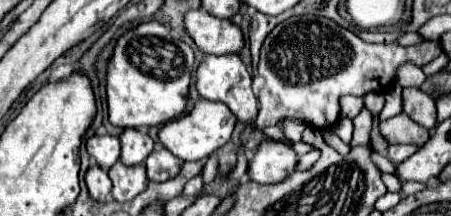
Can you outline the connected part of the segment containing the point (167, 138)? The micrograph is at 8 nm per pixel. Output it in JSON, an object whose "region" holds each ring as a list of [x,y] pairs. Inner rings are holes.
{"region":[[[201,98],[187,116],[165,124],[159,130],[159,138],[161,138],[163,146],[167,150],[171,150],[179,160],[183,160],[183,162],[187,162],[187,160],[201,160],[201,158],[211,156],[215,150],[219,150],[231,138],[235,122],[237,120],[235,120],[233,112],[225,104],[209,102],[209,100]]]}

